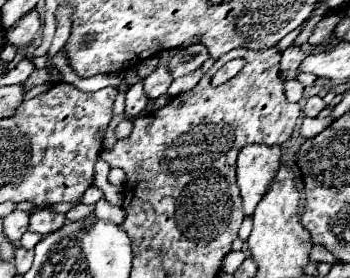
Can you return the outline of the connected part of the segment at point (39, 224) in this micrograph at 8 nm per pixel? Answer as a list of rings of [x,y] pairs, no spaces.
[[[39,209],[31,213],[31,223],[29,223],[29,231],[39,233],[39,235],[49,235],[53,231],[57,231],[59,227],[65,225],[65,215],[63,213],[55,213],[51,209]]]

